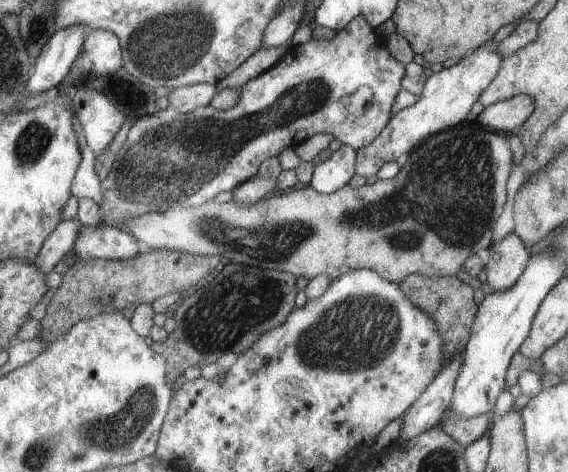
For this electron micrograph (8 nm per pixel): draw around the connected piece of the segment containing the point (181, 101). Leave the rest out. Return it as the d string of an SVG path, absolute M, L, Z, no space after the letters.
M199 83L192 86L176 88L168 94L169 104L176 107L176 110L192 112L196 108L204 108L211 104L212 98L219 90L216 85L210 83Z

